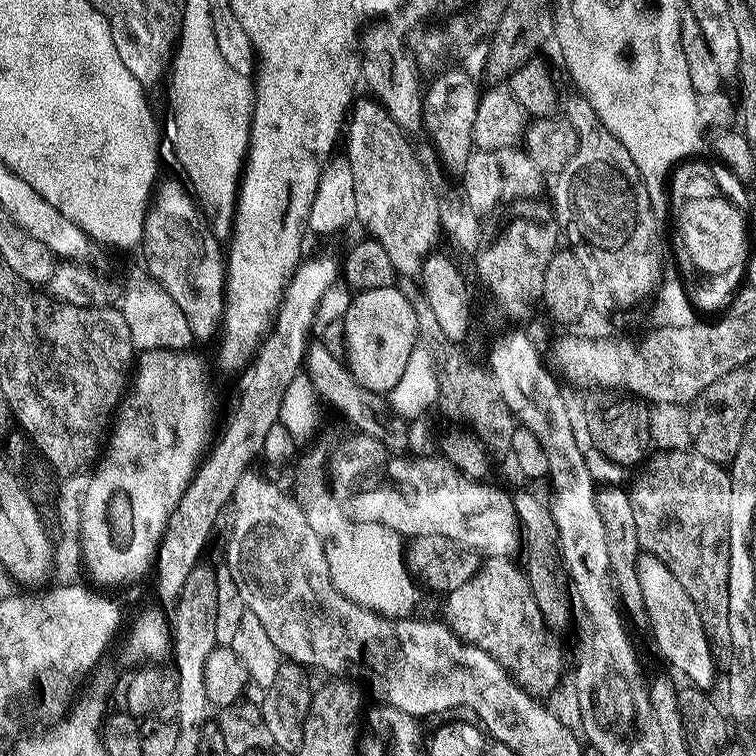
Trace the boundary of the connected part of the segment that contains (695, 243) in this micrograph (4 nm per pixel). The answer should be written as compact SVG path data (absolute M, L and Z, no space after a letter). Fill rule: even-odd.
M712 178L700 180L697 184L674 184L670 188L671 199L684 200L676 212L676 228L680 231L685 254L692 259L700 274L722 275L734 263L743 261L744 251L748 248L745 213L720 192Z

